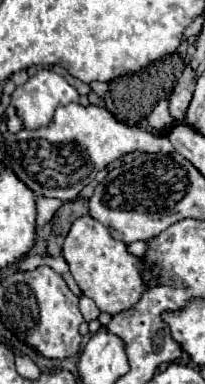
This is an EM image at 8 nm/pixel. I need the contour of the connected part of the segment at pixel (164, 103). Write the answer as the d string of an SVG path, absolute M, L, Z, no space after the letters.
M161 99L155 109L149 115L149 129L157 131L157 133L165 133L173 127L173 117L169 113L169 99Z

